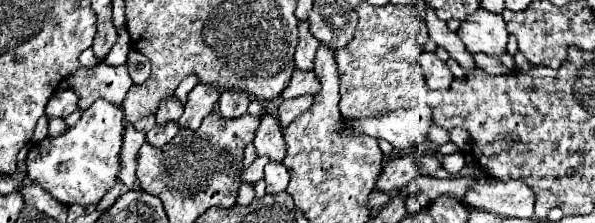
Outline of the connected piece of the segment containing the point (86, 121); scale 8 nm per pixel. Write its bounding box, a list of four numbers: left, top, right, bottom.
[26,100,124,206]

